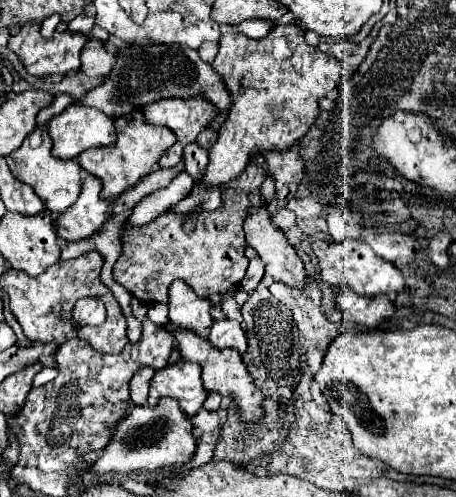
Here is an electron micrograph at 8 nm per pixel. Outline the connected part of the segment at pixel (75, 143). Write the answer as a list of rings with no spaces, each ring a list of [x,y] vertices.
[[[70,104],[62,114],[56,114],[50,118],[48,134],[52,138],[52,156],[62,160],[74,160],[80,152],[94,148],[94,146],[112,146],[116,142],[116,130],[114,120],[100,112],[98,108],[82,106],[82,104]]]

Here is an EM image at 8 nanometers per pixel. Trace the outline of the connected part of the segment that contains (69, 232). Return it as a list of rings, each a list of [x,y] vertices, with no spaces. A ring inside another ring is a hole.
[[[86,176],[78,200],[58,216],[56,234],[62,240],[84,240],[96,234],[108,218],[108,202],[100,200],[102,182],[96,176]]]

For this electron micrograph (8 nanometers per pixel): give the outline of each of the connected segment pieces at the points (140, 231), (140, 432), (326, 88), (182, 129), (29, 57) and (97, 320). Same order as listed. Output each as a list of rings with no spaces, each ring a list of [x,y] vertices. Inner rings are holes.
[[[228,188],[222,191],[222,208],[202,212],[190,232],[182,228],[184,216],[176,212],[160,216],[150,226],[128,226],[124,234],[124,252],[114,266],[114,280],[134,298],[156,304],[168,302],[168,288],[176,278],[186,282],[202,298],[228,292],[230,286],[240,284],[248,268],[242,224],[251,206],[249,193]]]
[[[162,398],[156,408],[150,406],[132,406],[126,414],[124,422],[118,422],[114,434],[104,448],[104,454],[96,460],[94,472],[122,472],[132,474],[138,470],[158,470],[158,468],[178,468],[180,464],[190,462],[196,450],[196,438],[192,434],[192,422],[170,402],[170,398]]]
[[[294,24],[276,26],[262,40],[248,38],[240,32],[222,36],[220,52],[218,52],[216,60],[212,62],[212,68],[222,76],[222,80],[230,92],[232,106],[230,106],[228,120],[220,126],[218,142],[210,148],[210,162],[206,166],[204,178],[200,180],[200,184],[206,184],[206,186],[222,186],[222,184],[234,180],[246,168],[250,158],[254,154],[258,154],[258,150],[286,150],[292,144],[296,144],[302,138],[302,134],[306,134],[306,130],[314,124],[314,118],[320,114],[318,98],[326,96],[330,90],[338,88],[338,84],[342,82],[342,64],[332,54],[324,54],[318,48],[310,46],[304,40],[304,30]],[[276,38],[286,38],[290,52],[292,52],[292,56],[284,58],[282,62],[274,60],[274,56],[272,56],[272,40],[276,40]]]
[[[194,96],[194,98],[162,98],[158,102],[152,102],[148,106],[142,106],[142,116],[144,116],[144,122],[148,124],[154,124],[154,126],[166,126],[170,128],[174,134],[176,134],[176,144],[172,148],[168,148],[164,152],[164,156],[160,158],[160,166],[162,168],[172,168],[176,166],[180,160],[182,160],[182,150],[186,144],[192,144],[196,142],[196,136],[212,122],[212,118],[216,116],[216,106],[212,102],[208,102],[206,98],[202,96]]]
[[[28,22],[18,28],[16,34],[10,36],[10,50],[18,54],[24,62],[26,70],[32,76],[46,76],[46,74],[70,74],[80,68],[80,50],[86,44],[86,36],[80,32],[54,32],[52,38],[44,38],[40,34],[40,22]]]
[[[84,298],[78,300],[74,306],[74,320],[84,326],[84,324],[102,324],[106,318],[106,306],[100,298]]]

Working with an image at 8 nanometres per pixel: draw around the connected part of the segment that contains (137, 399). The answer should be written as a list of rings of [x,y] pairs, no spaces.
[[[142,367],[130,382],[130,396],[137,405],[143,405],[148,397],[150,381],[155,373],[151,367]]]

